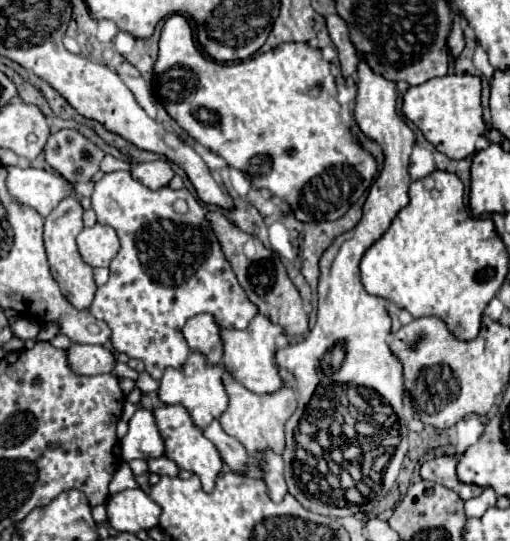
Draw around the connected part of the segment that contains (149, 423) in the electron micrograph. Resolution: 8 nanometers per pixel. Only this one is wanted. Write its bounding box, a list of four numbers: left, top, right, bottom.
[121,406,165,460]

